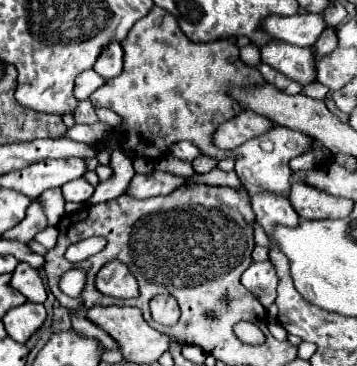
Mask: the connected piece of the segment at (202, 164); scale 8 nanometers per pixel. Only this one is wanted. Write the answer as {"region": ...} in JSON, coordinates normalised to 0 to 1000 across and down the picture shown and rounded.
{"region":[[[563,423],[538,443],[538,456],[549,473],[583,473],[583,467],[605,459],[611,443],[602,432]]]}

